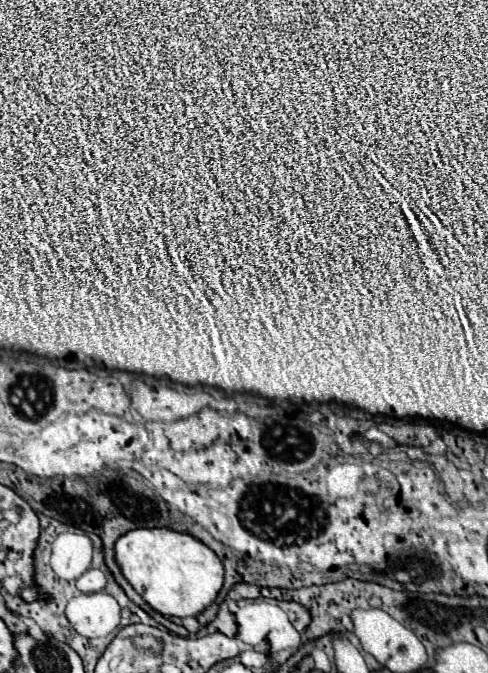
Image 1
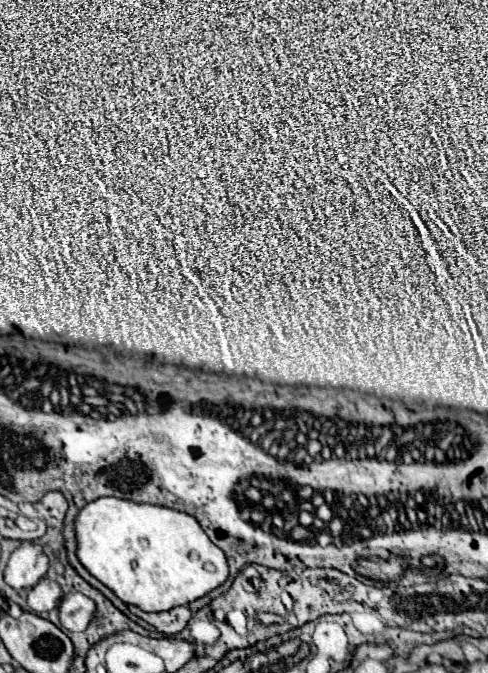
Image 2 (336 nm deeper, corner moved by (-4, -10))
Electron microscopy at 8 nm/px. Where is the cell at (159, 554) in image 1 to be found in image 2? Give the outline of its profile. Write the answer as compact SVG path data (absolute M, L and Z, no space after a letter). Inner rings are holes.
M102 496L88 502L74 518L76 530L76 558L80 564L104 586L108 586L124 604L134 604L144 612L166 612L176 606L190 604L210 590L224 584L228 578L228 564L224 552L206 536L198 520L186 512L158 506L138 504L134 500Z

